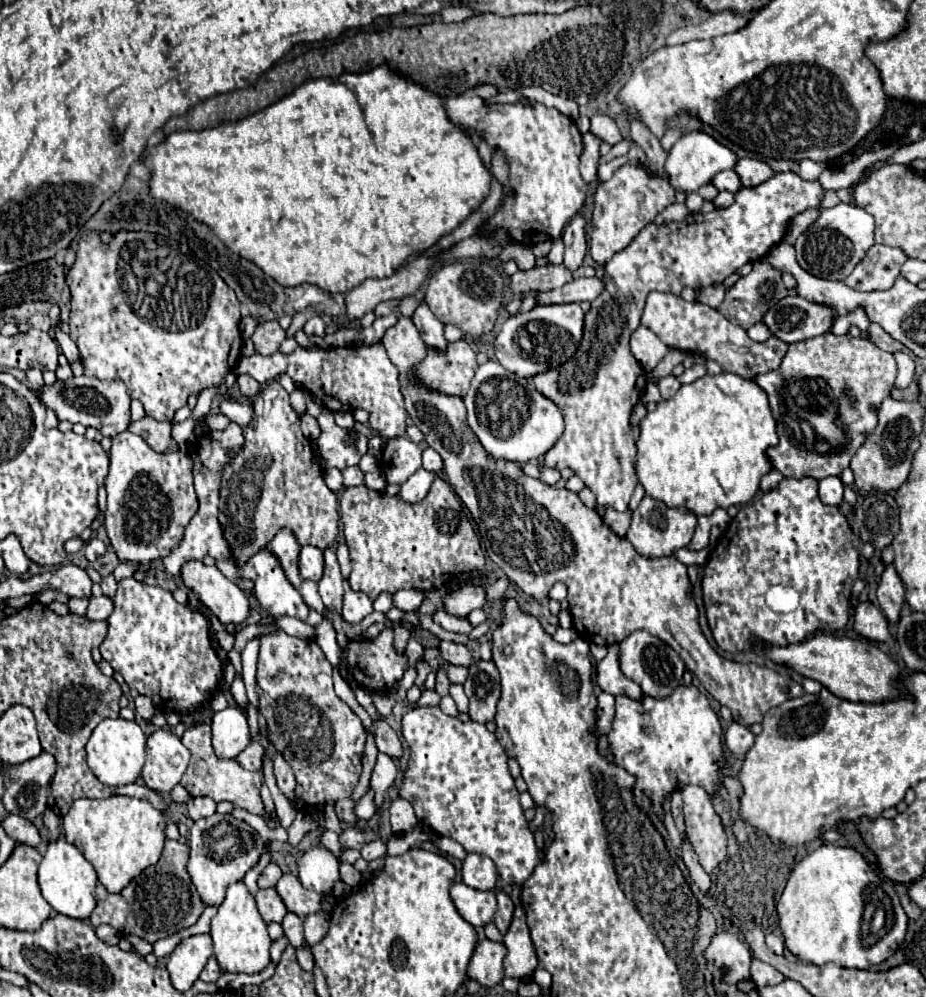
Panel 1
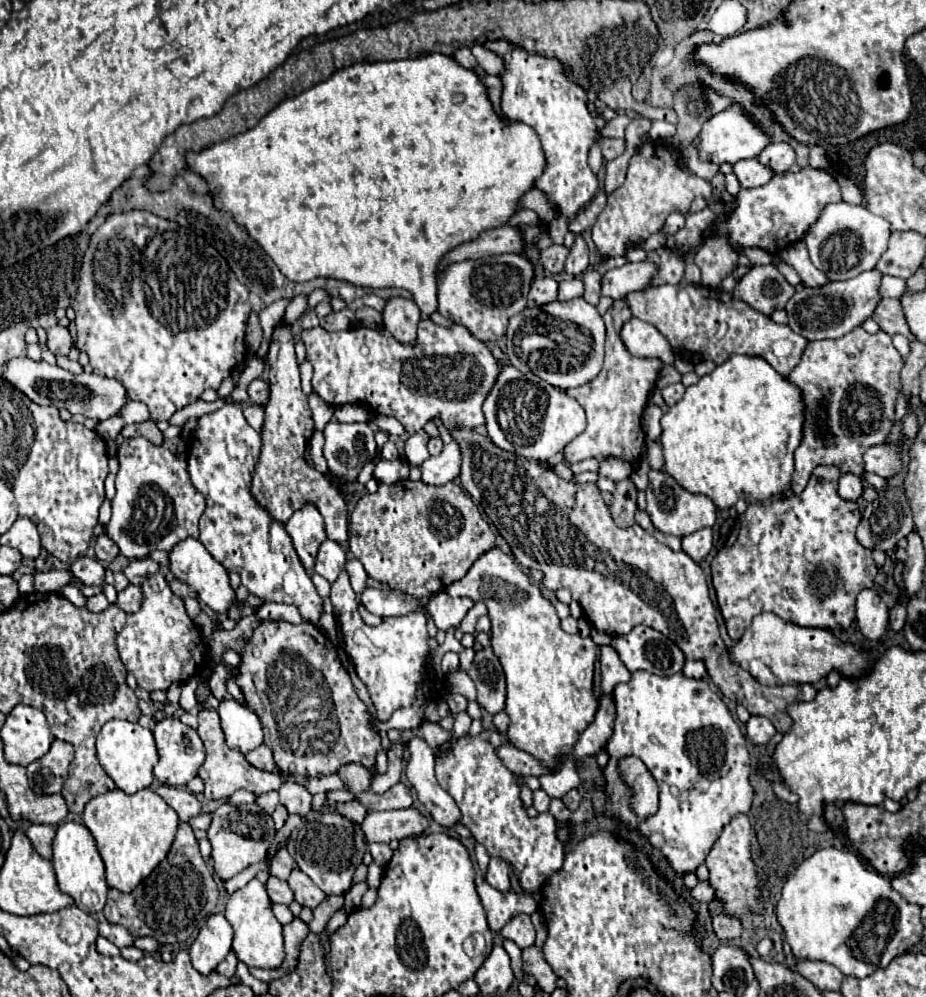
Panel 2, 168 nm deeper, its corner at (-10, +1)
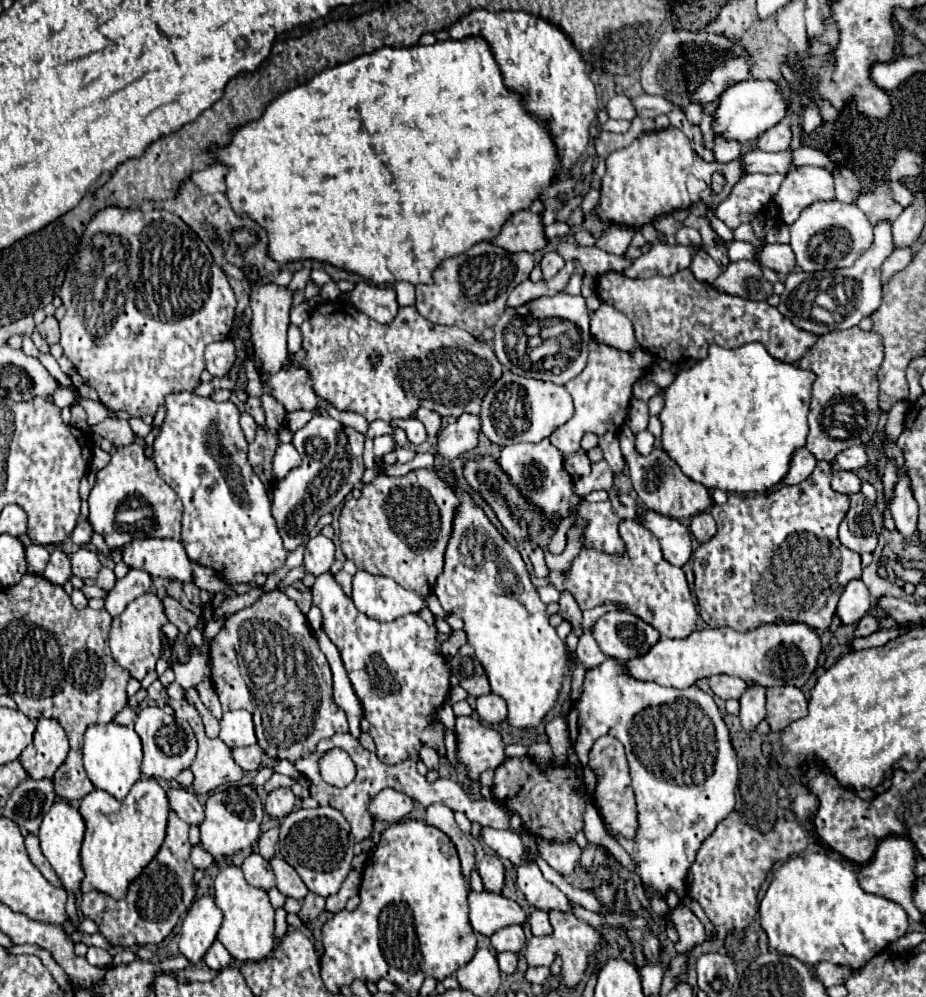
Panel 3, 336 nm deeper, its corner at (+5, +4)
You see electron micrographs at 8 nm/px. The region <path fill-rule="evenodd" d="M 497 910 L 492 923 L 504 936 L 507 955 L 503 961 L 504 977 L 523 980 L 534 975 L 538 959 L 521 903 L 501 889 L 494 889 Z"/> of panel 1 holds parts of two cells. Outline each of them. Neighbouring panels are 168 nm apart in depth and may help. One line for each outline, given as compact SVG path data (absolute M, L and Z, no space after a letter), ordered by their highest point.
M494 889L494 893L497 900L497 910L492 923L496 925L497 930L505 936L512 921L516 901L511 901L513 897L501 889Z
M521 903L514 906L509 930L505 933L503 943L507 955L503 961L504 977L523 980L534 975L538 968L538 959L526 922L526 915Z

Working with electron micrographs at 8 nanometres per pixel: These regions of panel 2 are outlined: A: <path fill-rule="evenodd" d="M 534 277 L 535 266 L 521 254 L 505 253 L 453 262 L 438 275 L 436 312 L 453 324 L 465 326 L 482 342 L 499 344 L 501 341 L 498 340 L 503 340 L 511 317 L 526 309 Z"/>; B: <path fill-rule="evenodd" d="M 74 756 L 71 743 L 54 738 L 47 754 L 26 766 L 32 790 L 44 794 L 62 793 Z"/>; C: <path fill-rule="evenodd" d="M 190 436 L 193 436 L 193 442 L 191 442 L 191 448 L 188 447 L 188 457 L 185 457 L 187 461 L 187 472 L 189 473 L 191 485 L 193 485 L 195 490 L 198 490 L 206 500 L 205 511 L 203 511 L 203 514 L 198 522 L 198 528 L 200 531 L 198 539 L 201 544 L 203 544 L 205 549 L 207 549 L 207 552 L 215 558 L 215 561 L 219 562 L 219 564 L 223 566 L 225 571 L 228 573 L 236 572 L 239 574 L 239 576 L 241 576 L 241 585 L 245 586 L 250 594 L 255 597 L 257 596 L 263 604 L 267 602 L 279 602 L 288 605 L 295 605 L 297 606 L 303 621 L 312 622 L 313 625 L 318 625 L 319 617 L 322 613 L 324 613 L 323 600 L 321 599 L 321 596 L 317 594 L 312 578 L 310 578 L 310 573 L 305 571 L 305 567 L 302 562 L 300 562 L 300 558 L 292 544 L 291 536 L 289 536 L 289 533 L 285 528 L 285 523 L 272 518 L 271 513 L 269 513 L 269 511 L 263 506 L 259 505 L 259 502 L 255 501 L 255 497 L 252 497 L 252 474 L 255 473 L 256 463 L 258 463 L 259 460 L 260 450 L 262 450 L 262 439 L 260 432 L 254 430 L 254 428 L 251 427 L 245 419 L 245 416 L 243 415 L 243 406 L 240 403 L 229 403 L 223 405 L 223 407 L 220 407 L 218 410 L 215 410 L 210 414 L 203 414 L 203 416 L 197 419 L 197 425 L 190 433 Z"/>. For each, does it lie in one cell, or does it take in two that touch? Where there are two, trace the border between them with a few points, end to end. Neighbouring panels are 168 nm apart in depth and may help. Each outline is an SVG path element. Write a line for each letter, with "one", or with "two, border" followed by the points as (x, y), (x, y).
A: one
B: one
C: one

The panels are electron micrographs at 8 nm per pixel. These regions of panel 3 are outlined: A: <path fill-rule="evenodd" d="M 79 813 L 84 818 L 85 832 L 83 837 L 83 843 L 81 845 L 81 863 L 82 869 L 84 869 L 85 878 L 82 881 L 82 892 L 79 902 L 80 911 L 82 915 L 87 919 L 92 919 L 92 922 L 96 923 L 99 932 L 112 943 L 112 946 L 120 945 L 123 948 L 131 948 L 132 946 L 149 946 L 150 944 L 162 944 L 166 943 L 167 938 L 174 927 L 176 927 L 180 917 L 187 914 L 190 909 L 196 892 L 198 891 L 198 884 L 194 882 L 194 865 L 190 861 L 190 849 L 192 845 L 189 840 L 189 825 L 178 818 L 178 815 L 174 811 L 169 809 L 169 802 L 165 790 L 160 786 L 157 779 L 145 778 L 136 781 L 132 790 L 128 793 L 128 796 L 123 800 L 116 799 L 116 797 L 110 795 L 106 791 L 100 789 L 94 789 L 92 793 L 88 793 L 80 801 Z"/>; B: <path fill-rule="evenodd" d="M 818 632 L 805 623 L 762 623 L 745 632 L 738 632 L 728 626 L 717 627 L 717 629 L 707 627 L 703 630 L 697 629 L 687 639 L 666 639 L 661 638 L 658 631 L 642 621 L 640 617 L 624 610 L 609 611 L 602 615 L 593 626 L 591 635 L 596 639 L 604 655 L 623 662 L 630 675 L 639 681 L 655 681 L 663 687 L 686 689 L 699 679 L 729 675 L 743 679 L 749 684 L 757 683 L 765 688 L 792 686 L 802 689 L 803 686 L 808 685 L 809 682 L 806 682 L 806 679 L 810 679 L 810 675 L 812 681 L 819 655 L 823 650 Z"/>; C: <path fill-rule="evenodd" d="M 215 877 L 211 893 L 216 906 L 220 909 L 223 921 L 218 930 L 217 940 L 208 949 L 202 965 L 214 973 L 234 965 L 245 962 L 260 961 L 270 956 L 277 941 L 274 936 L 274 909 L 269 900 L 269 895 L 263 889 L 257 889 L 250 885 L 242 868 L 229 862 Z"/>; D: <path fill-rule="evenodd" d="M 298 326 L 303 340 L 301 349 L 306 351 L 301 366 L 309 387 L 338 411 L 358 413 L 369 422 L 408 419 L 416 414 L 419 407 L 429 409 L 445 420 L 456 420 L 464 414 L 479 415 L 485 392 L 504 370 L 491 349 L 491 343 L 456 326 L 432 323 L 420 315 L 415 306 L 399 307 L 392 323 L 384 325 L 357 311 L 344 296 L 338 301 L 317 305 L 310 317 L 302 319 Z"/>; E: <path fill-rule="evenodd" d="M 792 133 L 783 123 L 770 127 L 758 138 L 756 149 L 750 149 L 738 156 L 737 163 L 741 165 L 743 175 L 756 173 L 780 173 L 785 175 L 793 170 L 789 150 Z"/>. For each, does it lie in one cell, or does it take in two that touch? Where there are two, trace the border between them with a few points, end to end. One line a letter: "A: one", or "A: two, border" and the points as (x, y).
A: two, border (171, 810), (163, 841), (122, 896), (114, 898), (95, 889), (83, 893)
B: two, border (661, 638), (645, 654), (631, 658), (624, 663)
C: two, border (217, 939), (227, 951), (234, 962)
D: one
E: two, border (757, 149), (772, 153), (779, 150), (788, 150)

